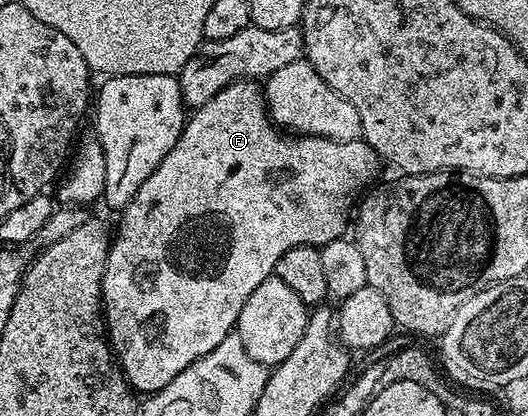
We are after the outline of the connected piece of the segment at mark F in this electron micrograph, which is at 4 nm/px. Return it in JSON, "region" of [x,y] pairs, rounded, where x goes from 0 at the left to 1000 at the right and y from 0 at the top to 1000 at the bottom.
{"region":[[[473,188],[447,192],[430,212],[417,214],[394,245],[386,245],[358,272],[333,351],[318,361],[311,389],[295,399],[295,409],[278,428],[273,447],[265,447],[265,457],[246,478],[246,488],[229,512],[233,519],[223,538],[223,558],[220,548],[214,560],[193,671],[193,736],[212,844],[239,904],[239,916],[246,921],[256,945],[301,942],[311,928],[318,928],[318,918],[326,918],[326,909],[333,909],[333,899],[341,899],[341,889],[348,889],[386,851],[409,841],[409,832],[417,832],[417,822],[424,822],[424,813],[445,796],[455,745],[477,707],[477,697],[485,697],[492,678],[519,661],[519,642],[523,630],[530,630],[530,611],[561,591],[578,587],[608,591],[631,577],[650,575],[657,565],[674,483],[710,440],[708,421],[716,413],[720,380],[701,346],[684,332],[623,337],[612,327],[544,322],[528,313],[508,276],[498,214],[491,204],[487,212],[481,202],[487,200]]]}

